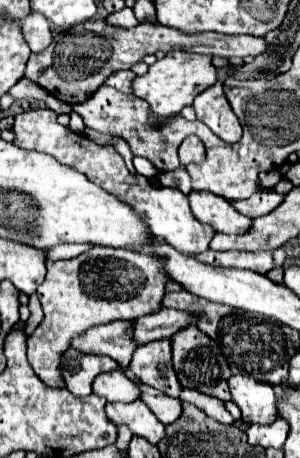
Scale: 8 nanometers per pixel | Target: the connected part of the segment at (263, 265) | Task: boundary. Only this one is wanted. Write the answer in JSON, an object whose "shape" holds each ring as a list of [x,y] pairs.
{"shape":[[[209,249],[207,253],[201,253],[195,259],[203,261],[203,263],[209,263],[209,265],[219,265],[219,267],[251,269],[251,271],[263,273],[263,275],[275,267],[271,251],[243,253],[243,251],[213,251],[213,249]]]}

